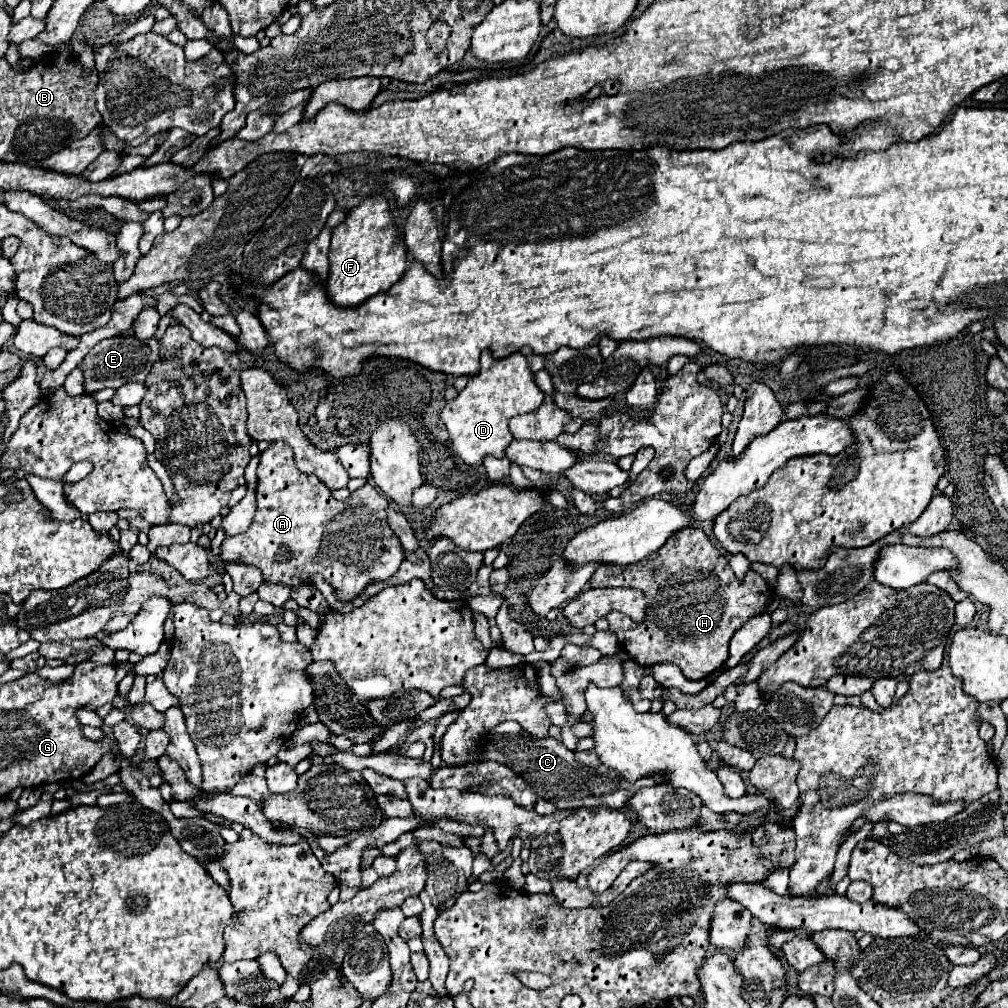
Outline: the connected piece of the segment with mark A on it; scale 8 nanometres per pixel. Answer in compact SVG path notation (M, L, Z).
M276 441L266 451L262 451L256 483L258 507L254 521L248 531L234 537L226 535L220 545L222 561L254 565L262 571L266 583L280 583L290 589L308 585L314 577L322 577L326 583L332 585L334 595L340 603L350 603L370 583L386 581L398 571L400 563L404 561L402 543L398 541L396 533L390 529L386 519L388 499L376 487L366 483L364 487L352 491L346 501L338 501L328 495L330 489L318 477L298 471L294 463L294 453L284 441Z

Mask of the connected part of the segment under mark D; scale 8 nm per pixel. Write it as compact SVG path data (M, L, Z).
M482 351L480 373L472 375L468 385L456 399L446 401L442 409L442 423L450 433L454 451L466 465L478 467L484 455L504 457L506 447L512 443L508 419L520 413L530 413L542 403L544 393L534 385L532 371L522 353L512 353L504 359L494 359L492 351Z

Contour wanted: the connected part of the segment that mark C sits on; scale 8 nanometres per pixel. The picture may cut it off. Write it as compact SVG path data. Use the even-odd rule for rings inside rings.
M504 721L482 737L478 745L478 761L496 761L510 767L514 773L518 773L532 785L540 799L548 799L558 809L578 809L598 805L622 807L626 805L626 799L634 791L664 783L662 775L646 775L634 783L626 783L624 779L614 777L614 773L606 769L606 765L600 765L596 769L584 767L578 761L574 761L572 751L566 749L562 741L554 737L534 737L526 733L516 721Z

